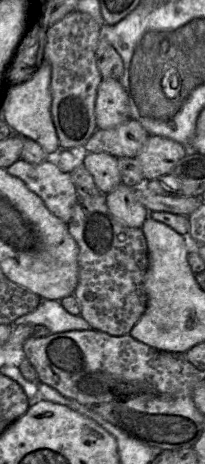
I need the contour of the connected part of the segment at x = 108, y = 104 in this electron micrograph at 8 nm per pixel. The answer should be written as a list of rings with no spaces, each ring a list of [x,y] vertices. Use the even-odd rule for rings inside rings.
[[[102,79],[97,92],[95,115],[99,129],[111,129],[132,119],[128,96],[118,79]]]

